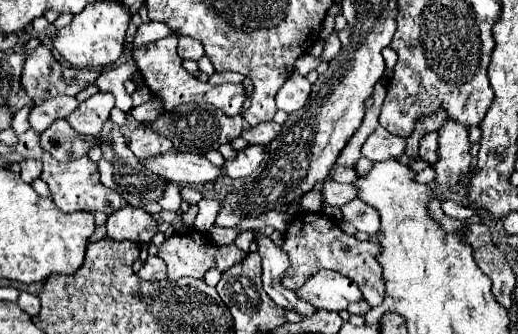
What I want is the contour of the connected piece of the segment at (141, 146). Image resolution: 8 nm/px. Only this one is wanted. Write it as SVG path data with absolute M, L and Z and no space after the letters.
M139 127L129 137L129 149L139 161L147 161L151 157L159 157L159 153L167 153L171 149L171 141L145 127Z

